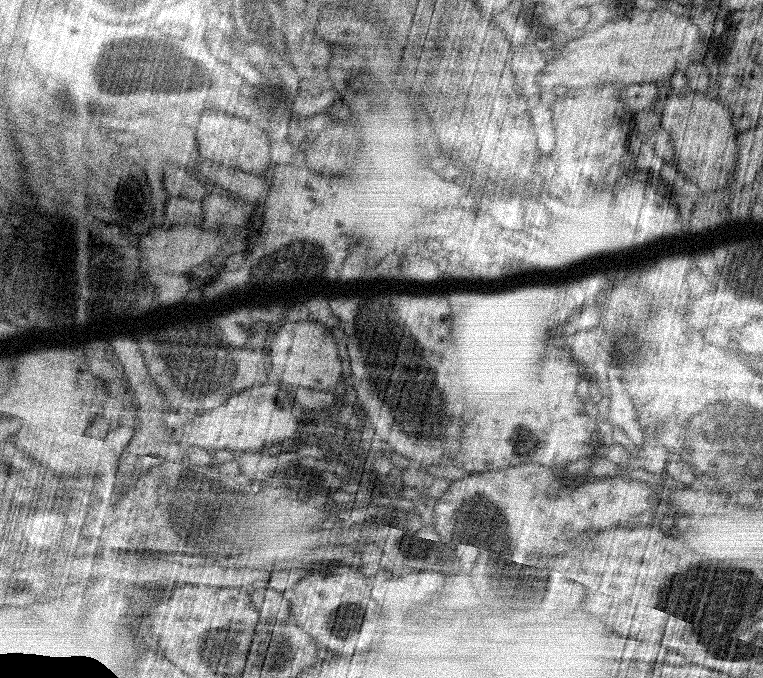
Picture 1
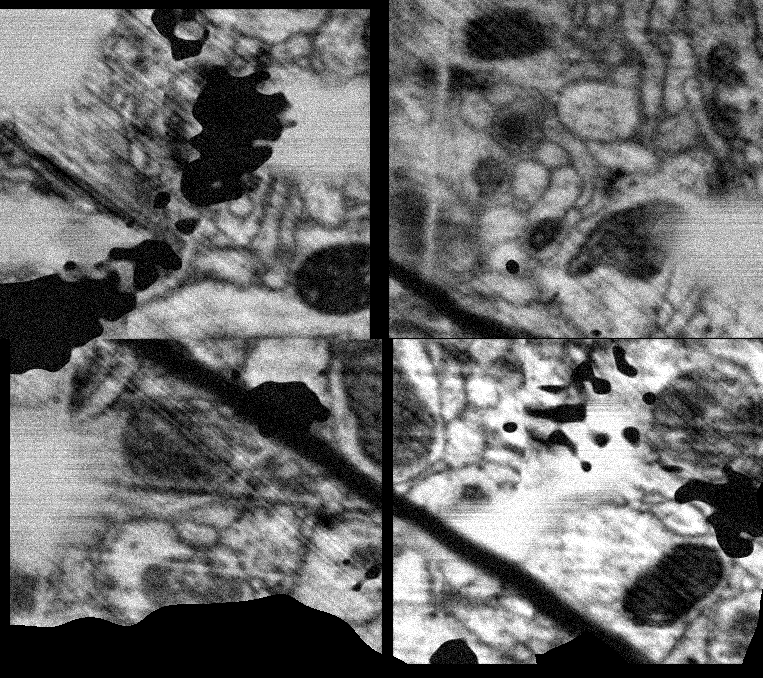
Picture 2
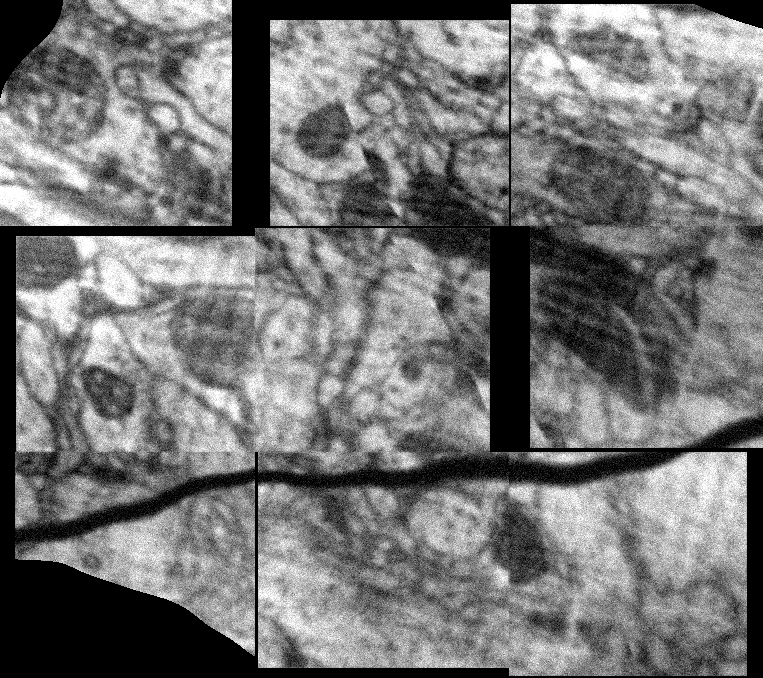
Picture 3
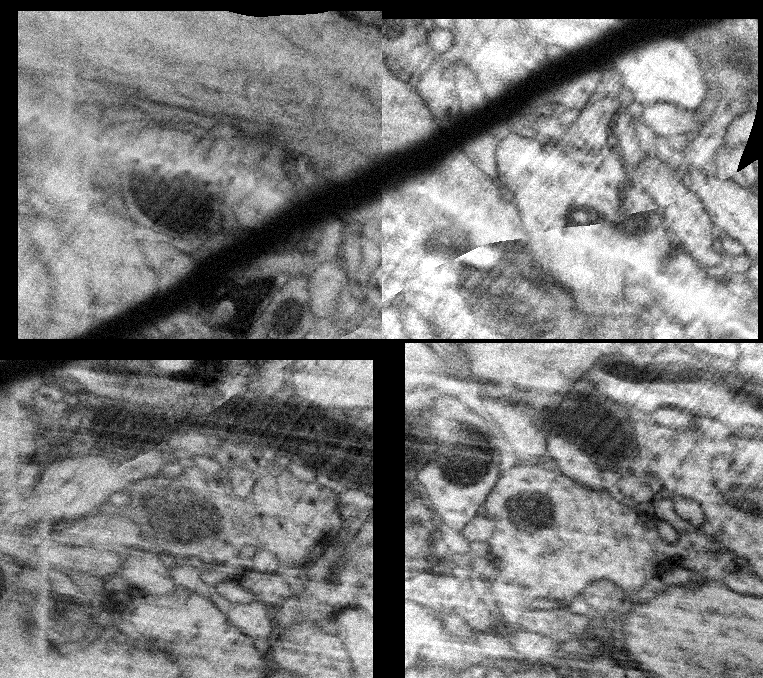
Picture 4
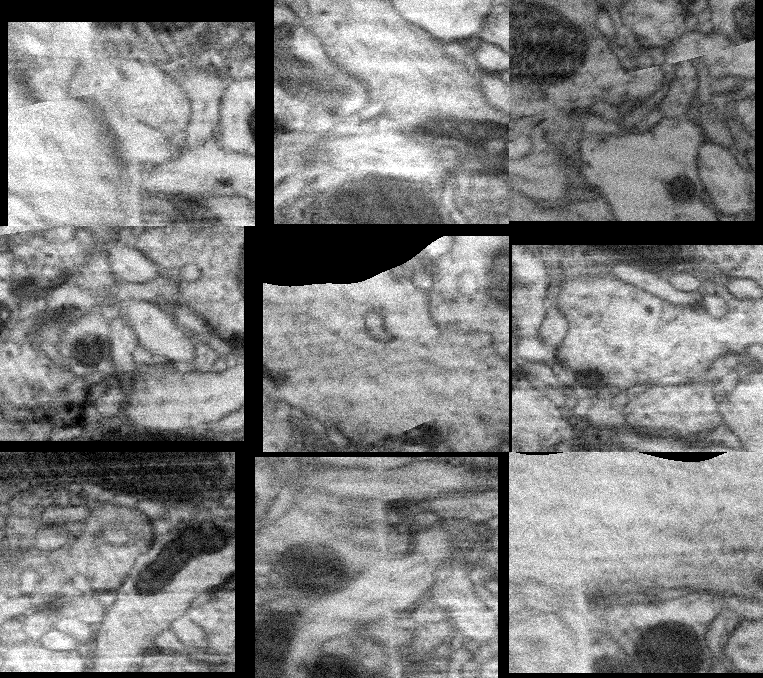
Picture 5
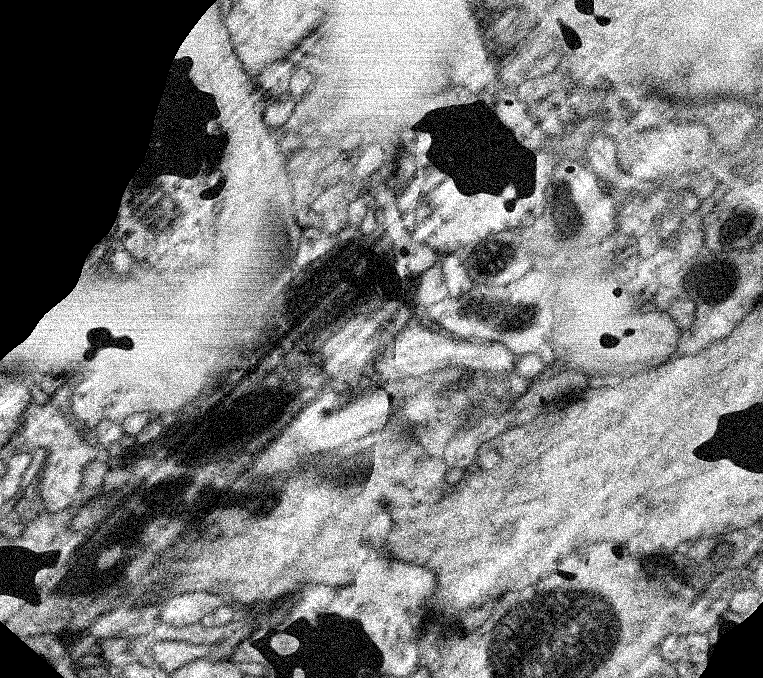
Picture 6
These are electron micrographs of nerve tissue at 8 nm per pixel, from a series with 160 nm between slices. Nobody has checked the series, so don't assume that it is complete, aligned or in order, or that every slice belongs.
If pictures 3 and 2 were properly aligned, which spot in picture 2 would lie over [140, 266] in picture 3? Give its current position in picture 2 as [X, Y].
[228, 298]

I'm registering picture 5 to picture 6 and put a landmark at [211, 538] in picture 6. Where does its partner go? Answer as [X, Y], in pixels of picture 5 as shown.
[468, 148]

